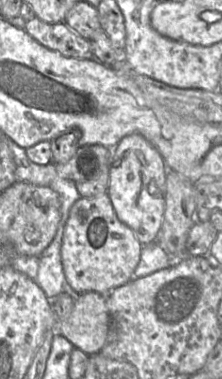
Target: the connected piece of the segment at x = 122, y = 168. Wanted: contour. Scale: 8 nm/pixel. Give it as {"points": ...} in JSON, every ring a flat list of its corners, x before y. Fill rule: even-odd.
{"points":[[133,133,112,149,107,194,118,219,127,225,144,246,157,242,165,212,167,165,145,137]]}

